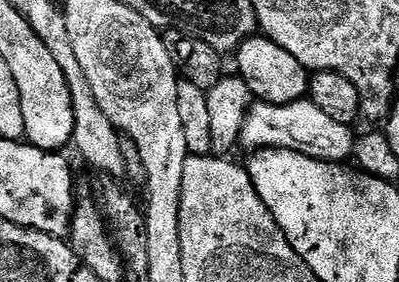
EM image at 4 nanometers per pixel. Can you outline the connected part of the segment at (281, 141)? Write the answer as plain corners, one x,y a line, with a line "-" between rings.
309,100
293,104
269,104
256,101
247,113
239,141
247,152
256,150
292,150
322,162
346,163
355,149
356,135
352,127
337,124

